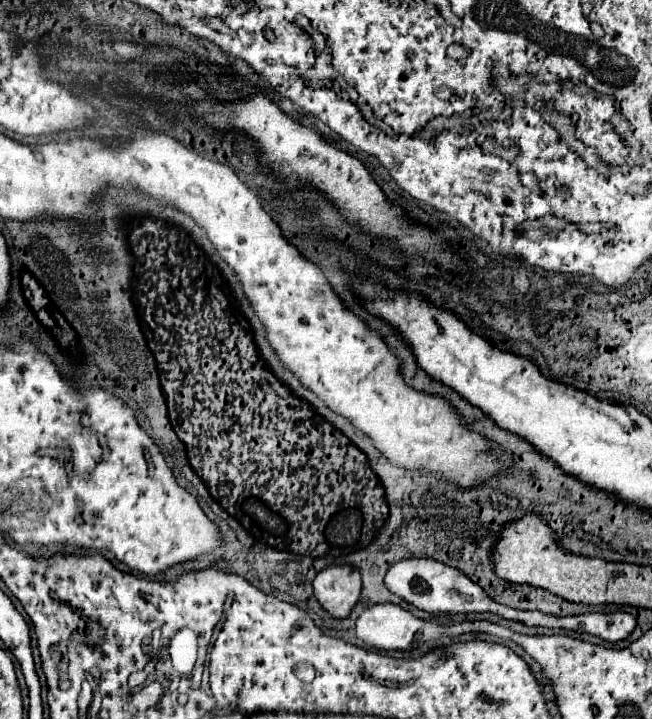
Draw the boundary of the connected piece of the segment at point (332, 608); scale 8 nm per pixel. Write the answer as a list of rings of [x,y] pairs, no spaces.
[[[329,566],[313,580],[315,598],[331,618],[347,618],[359,600],[361,574],[351,566]]]

